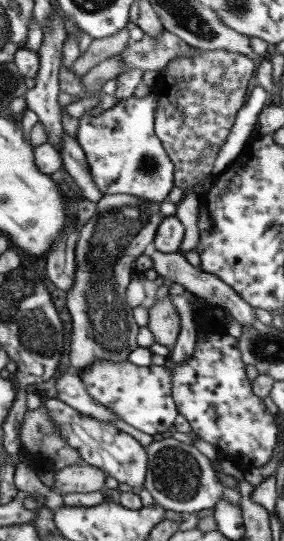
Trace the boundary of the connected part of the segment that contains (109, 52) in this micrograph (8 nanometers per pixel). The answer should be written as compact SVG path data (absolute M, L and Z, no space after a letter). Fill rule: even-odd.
M129 22L125 28L122 28L119 33L114 36L92 39L88 50L80 54L68 70L82 77L93 66L100 64L100 62L111 56L120 54L124 48L127 48L129 42L129 26L134 25Z

